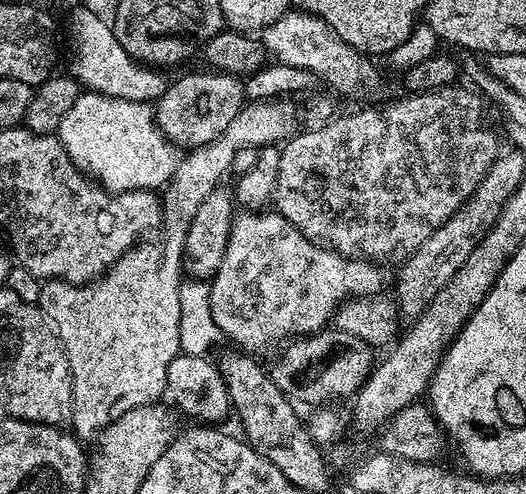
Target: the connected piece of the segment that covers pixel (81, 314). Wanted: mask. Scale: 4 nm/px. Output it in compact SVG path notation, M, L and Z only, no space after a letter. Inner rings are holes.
M137 244L126 251L99 280L87 284L48 280L40 288L38 305L64 345L72 369L70 426L84 440L99 435L105 426L118 420L118 416L155 403L168 384L167 366L181 353L176 270L164 266L164 254L158 247L144 245Z

